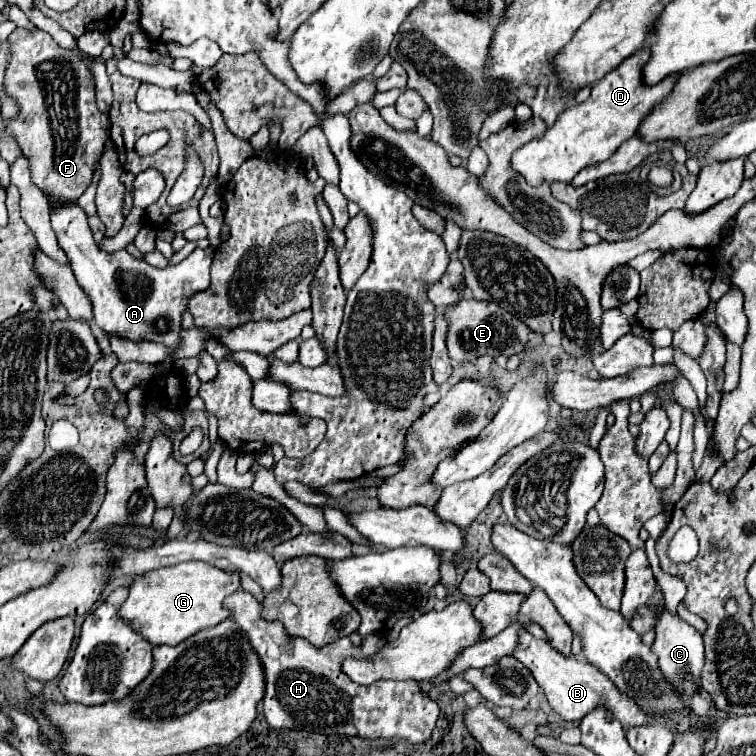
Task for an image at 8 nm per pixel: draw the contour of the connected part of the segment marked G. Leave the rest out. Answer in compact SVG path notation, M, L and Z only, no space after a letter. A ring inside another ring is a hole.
M186 562L178 566L158 568L134 578L130 594L120 608L120 616L134 622L134 628L154 646L176 646L192 634L216 626L230 614L224 610L224 598L240 588L240 574L220 570L208 562Z

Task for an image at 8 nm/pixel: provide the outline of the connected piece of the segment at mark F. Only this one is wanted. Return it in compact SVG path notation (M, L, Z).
M16 30L10 38L4 90L18 104L18 116L6 122L32 164L34 184L56 200L78 200L90 186L94 166L108 140L108 116L96 108L94 78L76 52L62 50L50 34Z

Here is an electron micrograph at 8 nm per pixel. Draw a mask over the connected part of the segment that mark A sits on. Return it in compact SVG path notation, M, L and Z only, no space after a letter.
M50 196L46 198L50 204L52 230L56 232L58 244L72 264L76 282L94 306L94 322L104 332L120 334L130 340L160 342L168 348L180 346L182 314L188 308L192 294L210 286L210 264L214 250L196 248L186 260L166 268L154 268L126 250L108 254L94 242L86 212L78 206L78 202L56 202Z

